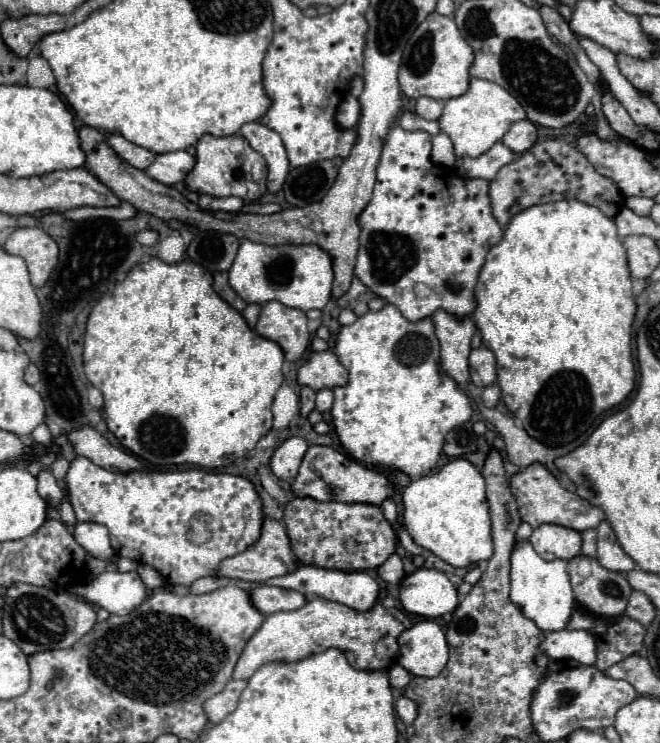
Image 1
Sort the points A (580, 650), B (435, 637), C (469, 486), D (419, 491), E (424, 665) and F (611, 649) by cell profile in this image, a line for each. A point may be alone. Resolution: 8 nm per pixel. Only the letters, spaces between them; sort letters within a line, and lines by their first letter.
A
B E
C D
F

